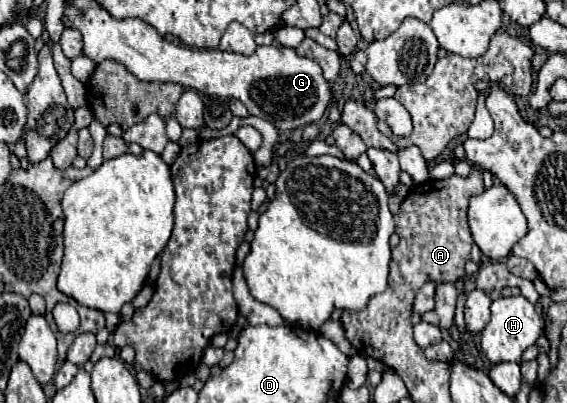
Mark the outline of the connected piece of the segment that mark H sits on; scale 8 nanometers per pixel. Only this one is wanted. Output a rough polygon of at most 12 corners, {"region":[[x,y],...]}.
{"region":[[524,295],[492,301],[480,333],[492,363],[520,363],[544,335]]}

